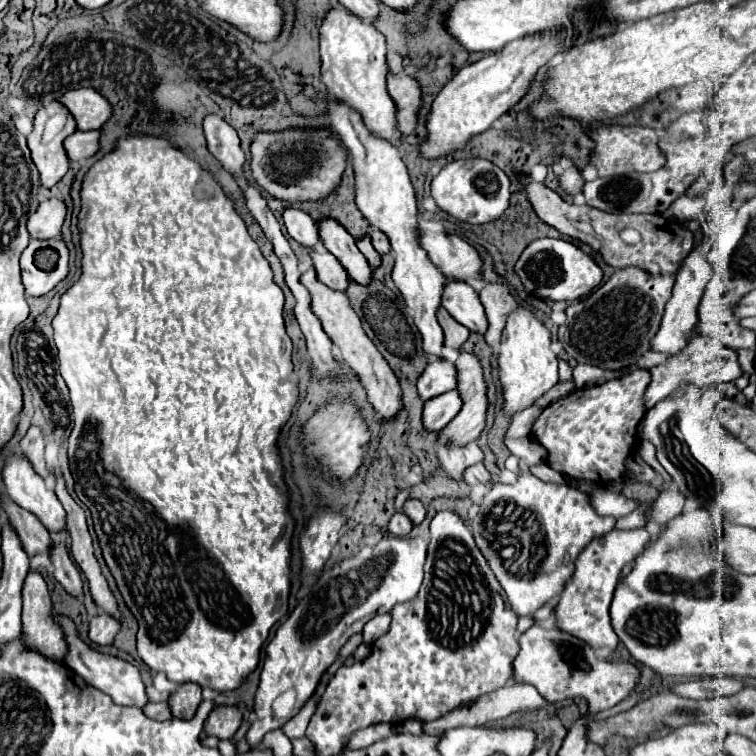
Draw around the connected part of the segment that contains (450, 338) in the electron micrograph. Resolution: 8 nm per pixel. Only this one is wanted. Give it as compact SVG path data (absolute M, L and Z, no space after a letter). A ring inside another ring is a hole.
M444 308L438 310L438 322L442 324L442 330L444 330L444 346L446 348L458 350L468 340L470 330L466 326L462 326L460 322L456 322Z

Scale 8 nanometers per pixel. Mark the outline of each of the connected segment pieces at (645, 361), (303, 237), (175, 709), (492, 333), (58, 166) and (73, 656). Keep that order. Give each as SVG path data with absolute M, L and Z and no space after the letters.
M648 350L648 352L646 352L646 354L636 362L636 366L638 366L638 368L646 368L646 370L648 370L648 368L652 368L654 364L662 364L662 360L664 360L664 358L668 358L668 356L658 356L656 352L650 352L650 350Z
M288 208L284 212L284 224L288 228L288 234L302 246L314 248L314 246L322 244L320 232L318 232L318 222L310 214L296 210L296 208Z
M182 684L170 696L170 708L174 718L190 720L202 702L202 688L198 684Z
M490 282L482 288L480 300L482 300L482 306L486 308L486 314L488 314L488 332L484 338L486 338L488 346L490 346L490 342L500 344L500 336L502 336L502 328L506 324L506 318L518 304L516 304L510 288L504 284L496 284L496 282Z
M52 102L50 106L44 106L44 108L40 108L36 112L32 132L28 134L28 146L30 146L30 152L32 152L32 160L34 160L34 164L36 164L38 172L40 172L40 180L42 180L44 188L56 186L62 180L62 176L68 172L70 160L66 156L66 150L62 148L62 142L72 132L76 132L74 118L66 112L66 108L62 108L62 104Z
M58 616L58 620L62 620L62 628L66 628L66 634L70 636L70 656L66 656L66 666L76 672L84 682L88 682L90 686L98 688L100 692L108 694L116 704L120 706L136 706L136 708L144 708L148 704L148 696L144 690L144 684L140 680L140 672L138 668L134 668L132 664L128 664L126 660L108 656L108 654L100 654L94 652L88 644L84 644L78 638L76 626L72 624L72 620L68 620L66 616Z

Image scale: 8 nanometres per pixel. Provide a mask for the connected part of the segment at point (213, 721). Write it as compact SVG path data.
M216 706L204 724L204 732L220 740L230 740L238 732L240 724L242 712L236 706Z

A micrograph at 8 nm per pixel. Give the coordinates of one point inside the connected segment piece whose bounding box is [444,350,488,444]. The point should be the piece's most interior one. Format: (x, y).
(470, 421)

